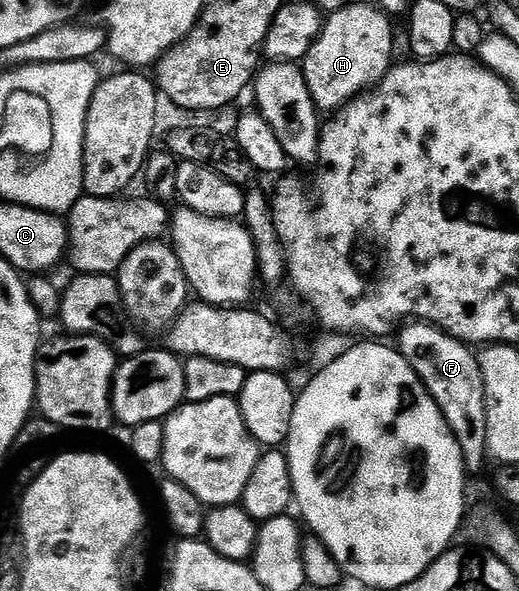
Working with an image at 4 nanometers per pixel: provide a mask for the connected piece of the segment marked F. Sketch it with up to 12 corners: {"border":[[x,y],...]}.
{"border":[[426,322],[398,351],[444,415],[467,472],[488,459],[477,354]]}

